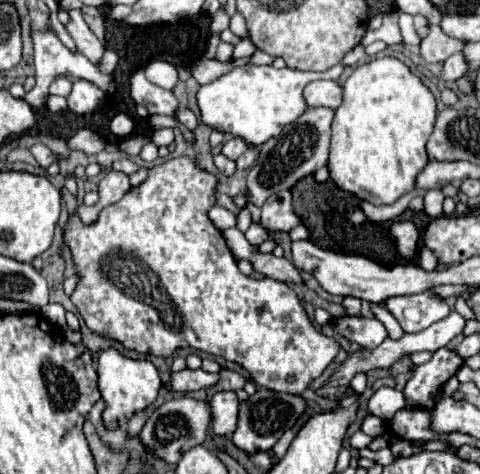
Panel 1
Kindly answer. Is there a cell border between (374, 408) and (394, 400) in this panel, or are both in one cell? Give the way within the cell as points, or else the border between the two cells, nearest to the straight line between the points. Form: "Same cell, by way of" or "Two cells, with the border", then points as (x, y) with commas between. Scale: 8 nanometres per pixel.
Same cell, by way of (379, 400)

